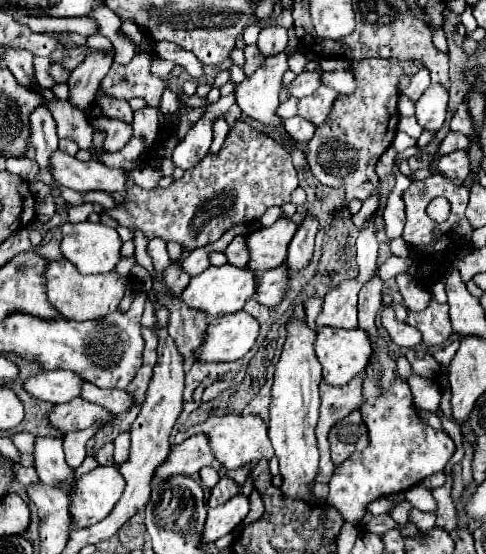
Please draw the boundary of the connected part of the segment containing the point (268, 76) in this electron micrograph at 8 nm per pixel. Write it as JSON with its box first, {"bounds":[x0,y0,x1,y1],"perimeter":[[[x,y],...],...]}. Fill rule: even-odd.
{"bounds":[236,53,288,131],"perimeter":[[[278,53],[274,57],[270,57],[268,61],[264,61],[252,77],[248,77],[246,81],[242,81],[238,87],[236,87],[236,103],[240,105],[242,113],[248,115],[250,119],[262,123],[262,125],[268,125],[276,131],[284,131],[284,121],[280,119],[280,115],[276,113],[278,111],[278,105],[280,105],[280,99],[278,99],[278,91],[280,91],[280,81],[282,81],[282,75],[288,71],[288,59],[284,53]]]}

